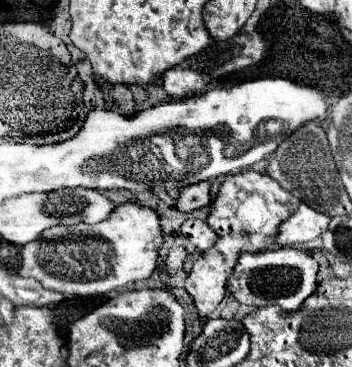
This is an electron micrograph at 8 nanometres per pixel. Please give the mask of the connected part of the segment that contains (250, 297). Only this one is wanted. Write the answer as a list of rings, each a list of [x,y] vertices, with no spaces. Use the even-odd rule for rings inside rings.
[[[277,248],[255,254],[241,254],[233,274],[227,280],[227,290],[239,304],[247,306],[279,306],[287,312],[299,310],[299,306],[317,290],[319,262],[305,250]]]

